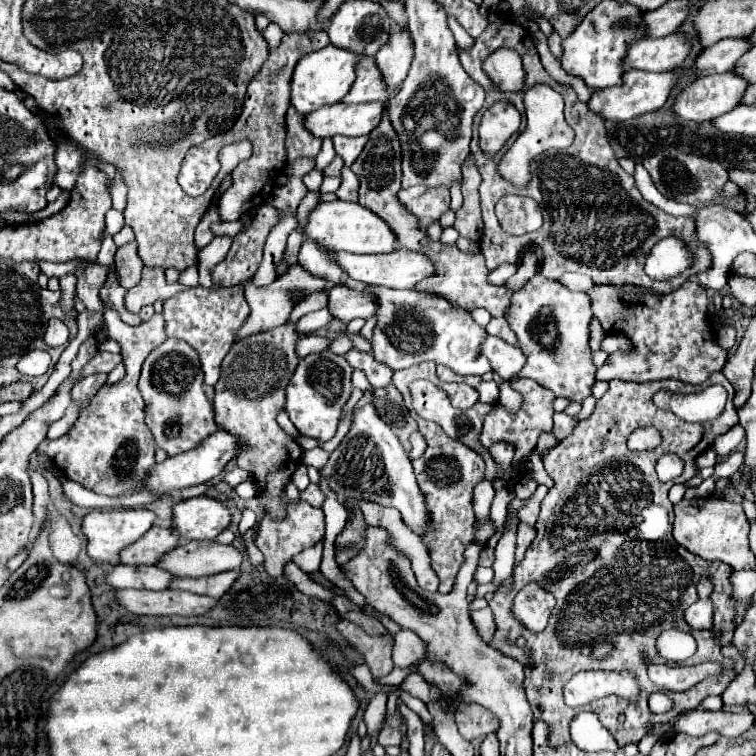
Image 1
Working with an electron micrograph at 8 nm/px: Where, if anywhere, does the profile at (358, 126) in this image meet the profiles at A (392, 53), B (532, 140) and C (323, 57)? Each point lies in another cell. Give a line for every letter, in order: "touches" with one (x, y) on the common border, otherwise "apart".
A: apart
B: apart
C: touches (322, 106)

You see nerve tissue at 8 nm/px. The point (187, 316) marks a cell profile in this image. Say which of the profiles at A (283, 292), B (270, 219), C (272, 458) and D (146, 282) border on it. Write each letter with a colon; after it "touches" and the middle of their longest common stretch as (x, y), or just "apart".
A: touches (249, 311)
B: touches (227, 286)
C: touches (222, 361)
D: touches (175, 294)

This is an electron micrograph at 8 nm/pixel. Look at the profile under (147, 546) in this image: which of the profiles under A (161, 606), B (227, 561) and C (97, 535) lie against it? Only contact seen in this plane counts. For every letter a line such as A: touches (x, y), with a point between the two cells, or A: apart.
A: apart
B: touches (167, 552)
C: touches (132, 543)

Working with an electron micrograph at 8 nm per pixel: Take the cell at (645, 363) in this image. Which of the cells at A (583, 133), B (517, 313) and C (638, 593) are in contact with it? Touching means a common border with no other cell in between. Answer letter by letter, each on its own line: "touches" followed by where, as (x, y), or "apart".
A: touches (676, 289)
B: touches (591, 304)
C: touches (657, 379)

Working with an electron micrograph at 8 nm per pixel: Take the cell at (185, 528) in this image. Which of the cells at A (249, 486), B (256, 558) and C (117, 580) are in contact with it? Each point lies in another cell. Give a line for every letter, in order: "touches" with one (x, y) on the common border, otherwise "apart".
A: apart
B: apart
C: apart

